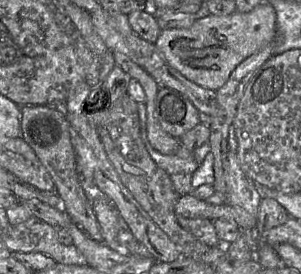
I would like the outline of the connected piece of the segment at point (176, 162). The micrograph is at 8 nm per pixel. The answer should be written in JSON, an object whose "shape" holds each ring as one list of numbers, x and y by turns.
{"shape":[[138,103,138,113,140,119,141,138,147,151,157,166,163,169,167,174,176,173,192,174,200,164,195,160,193,152,180,145,178,151,172,155,164,155,156,151,148,142,146,137,146,106,145,103]]}

